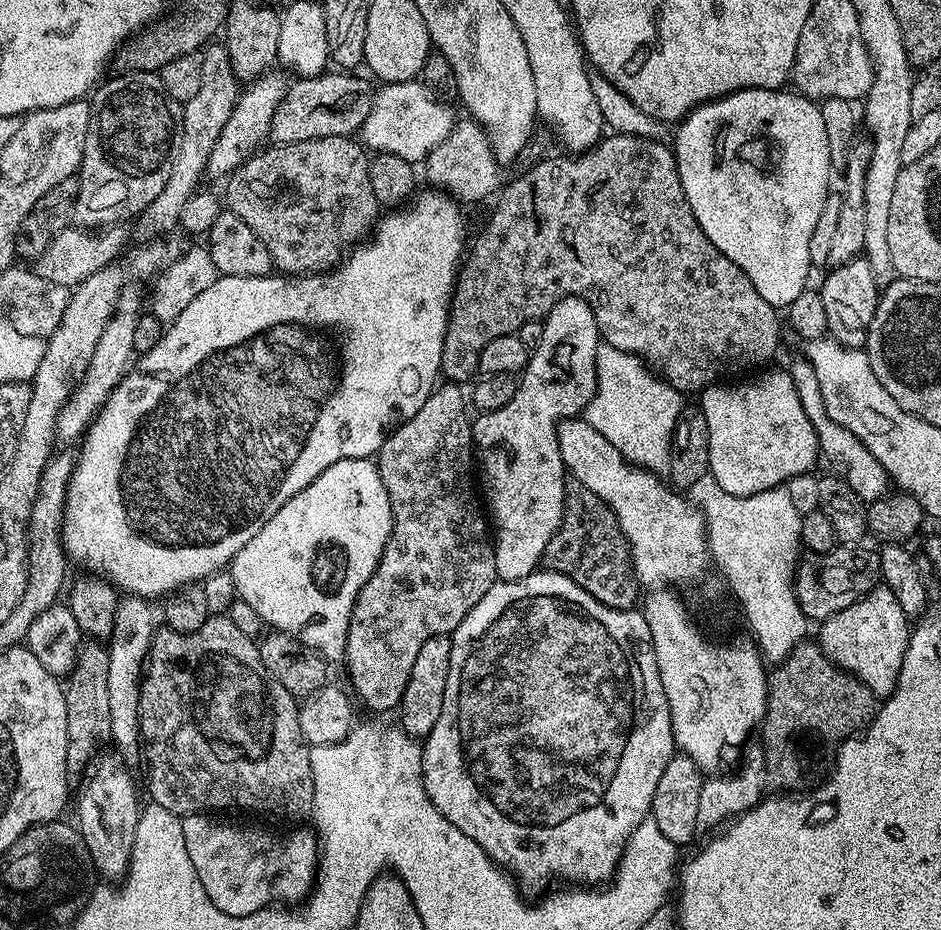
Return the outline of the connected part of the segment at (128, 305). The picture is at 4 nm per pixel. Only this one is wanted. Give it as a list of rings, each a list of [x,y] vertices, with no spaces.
[[[131,290],[125,291],[116,304],[111,320],[102,330],[98,346],[94,346],[94,354],[88,359],[88,365],[84,367],[72,395],[68,397],[58,414],[56,440],[64,443],[61,445],[70,446],[68,444],[74,440],[81,439],[88,425],[95,419],[96,413],[108,401],[108,395],[112,393],[113,388],[120,385],[120,379],[129,371],[134,360],[132,351],[136,348],[136,323],[139,320],[140,300]]]

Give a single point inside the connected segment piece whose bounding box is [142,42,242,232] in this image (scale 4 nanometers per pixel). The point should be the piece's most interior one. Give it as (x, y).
(202, 118)

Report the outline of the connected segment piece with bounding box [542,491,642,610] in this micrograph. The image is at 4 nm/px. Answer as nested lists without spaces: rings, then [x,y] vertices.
[[[581,491],[579,495],[567,497],[564,521],[546,546],[543,567],[549,572],[568,576],[582,586],[586,594],[598,598],[598,602],[606,606],[635,609],[641,599],[642,588],[632,569],[632,551],[628,549],[616,515],[594,493]]]

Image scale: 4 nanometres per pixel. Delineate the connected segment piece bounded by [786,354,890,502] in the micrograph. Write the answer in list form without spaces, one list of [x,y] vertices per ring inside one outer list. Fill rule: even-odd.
[[[796,354],[789,364],[786,364],[786,371],[790,374],[790,382],[794,382],[794,390],[798,390],[798,399],[802,402],[802,410],[806,418],[810,418],[810,426],[814,426],[814,434],[818,438],[821,457],[826,461],[833,473],[843,476],[844,481],[862,498],[865,502],[871,502],[888,495],[890,491],[890,477],[885,472],[882,462],[866,450],[866,446],[854,434],[850,434],[844,426],[838,426],[834,418],[826,414],[826,402],[822,398],[822,390],[819,389],[818,376],[814,374],[814,366],[804,359],[803,355]]]

